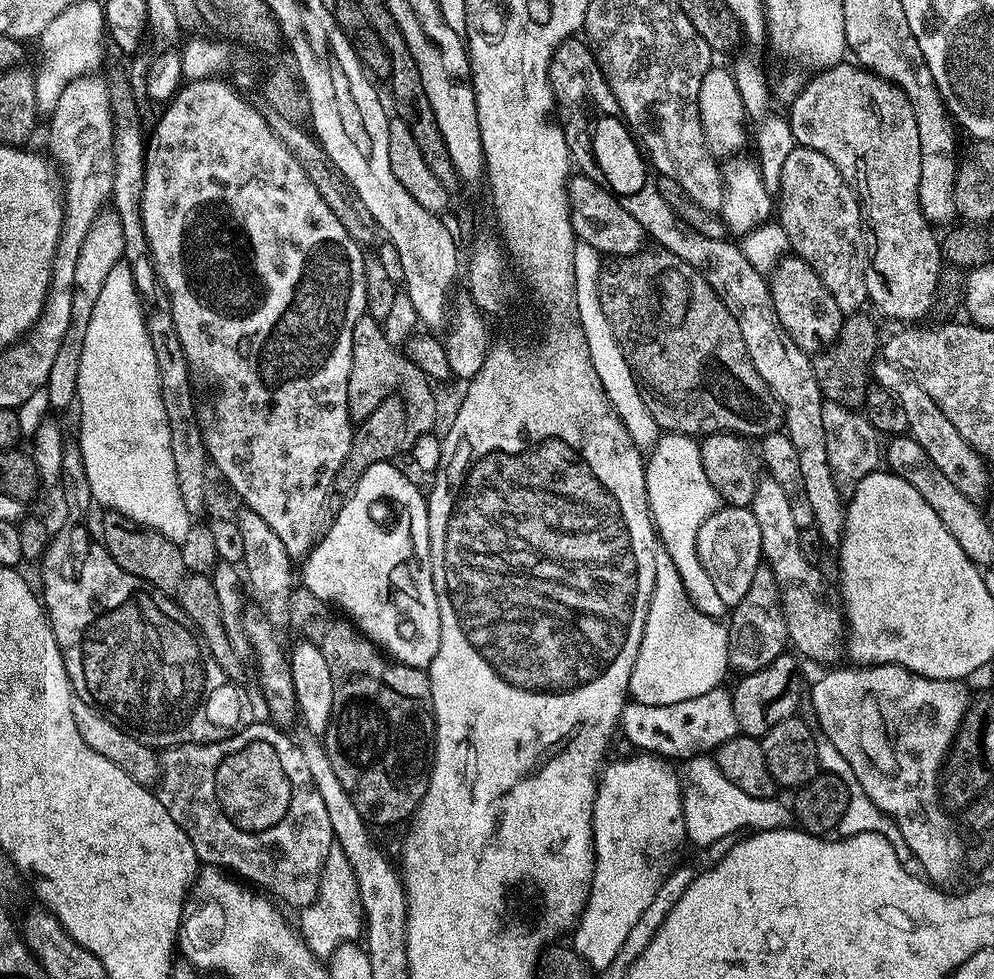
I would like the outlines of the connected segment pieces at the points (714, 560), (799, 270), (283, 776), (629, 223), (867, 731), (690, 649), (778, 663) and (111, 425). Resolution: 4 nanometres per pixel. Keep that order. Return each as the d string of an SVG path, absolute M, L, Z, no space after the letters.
M721 506L698 530L696 553L710 574L710 582L718 589L722 602L734 606L746 598L750 584L754 582L754 570L762 563L762 530L758 530L758 518L754 518L751 507L733 508Z
M785 254L776 261L770 272L768 289L774 302L774 310L790 338L802 351L809 354L823 350L836 339L840 333L842 313L838 302L822 286L818 274L814 274L811 266L795 254Z
M258 730L258 736L252 736L250 742L242 744L236 750L228 750L226 741L222 740L222 756L214 768L212 786L214 786L216 808L224 816L224 820L230 826L234 826L238 832L244 832L244 834L256 836L256 838L262 836L266 826L272 828L274 822L280 822L280 816L286 810L284 804L288 806L288 802L294 802L294 788L296 788L292 782L292 776L288 774L288 770L284 770L280 750L276 750L276 744L272 744L270 740L264 740L264 730L262 730L262 738L260 738L260 730Z
M573 175L568 182L568 205L572 211L572 231L576 234L576 239L581 244L594 246L605 257L615 258L617 256L635 256L645 247L646 233L638 222L634 222L634 214L622 210L618 200L615 200L609 192L602 190L589 176Z
M897 664L840 667L825 671L828 673L812 688L812 708L816 711L815 723L818 728L820 723L819 731L830 738L838 754L842 754L842 758L850 762L856 775L855 780L860 784L860 792L896 823L896 828L904 839L905 849L909 853L912 851L920 863L919 871L932 884L937 880L947 880L947 868L956 852L954 838L961 833L961 829L948 812L949 817L940 809L940 779L956 732L970 705L970 695L963 688L965 685L959 680L926 678Z
M662 546L654 550L654 574L654 590L648 604L639 656L631 671L629 691L639 692L638 702L660 707L696 698L719 687L726 670L729 671L730 658L727 627L719 619L706 616L693 607L681 575Z
M786 650L781 656L774 658L770 666L762 666L762 670L749 672L740 678L742 680L737 684L736 690L733 689L731 695L734 716L743 735L762 738L767 732L774 730L778 722L797 715L796 707L800 704L799 663L801 664L801 661L791 651Z
M123 262L110 270L94 305L78 367L76 400L80 408L78 443L93 501L97 505L105 504L105 509L122 514L150 530L158 530L158 534L170 538L170 542L183 545L194 518L186 506L182 506L182 496L178 494L174 454L170 454L170 426L158 382L158 362L154 358L154 346L150 346L150 336L146 334L140 294L128 265Z

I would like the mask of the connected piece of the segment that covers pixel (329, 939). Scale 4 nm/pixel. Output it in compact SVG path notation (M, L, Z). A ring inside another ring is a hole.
M333 842L330 846L318 894L310 907L303 909L299 916L300 937L304 939L306 946L310 946L312 953L321 958L329 958L344 943L353 943L361 939L364 931L364 907L358 894L358 880L350 864L346 862L346 856L342 854L339 844Z

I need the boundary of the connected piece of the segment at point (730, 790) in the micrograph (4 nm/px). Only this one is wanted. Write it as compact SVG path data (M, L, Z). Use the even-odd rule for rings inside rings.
M697 755L688 763L688 780L683 781L682 788L684 794L684 824L688 827L687 839L693 840L696 844L716 844L719 840L724 840L727 836L735 837L737 834L752 832L769 832L781 826L788 826L793 823L794 813L787 803L783 804L780 798L770 800L759 800L750 798L750 794L742 794L726 774L717 766L715 759L707 758L705 755Z

